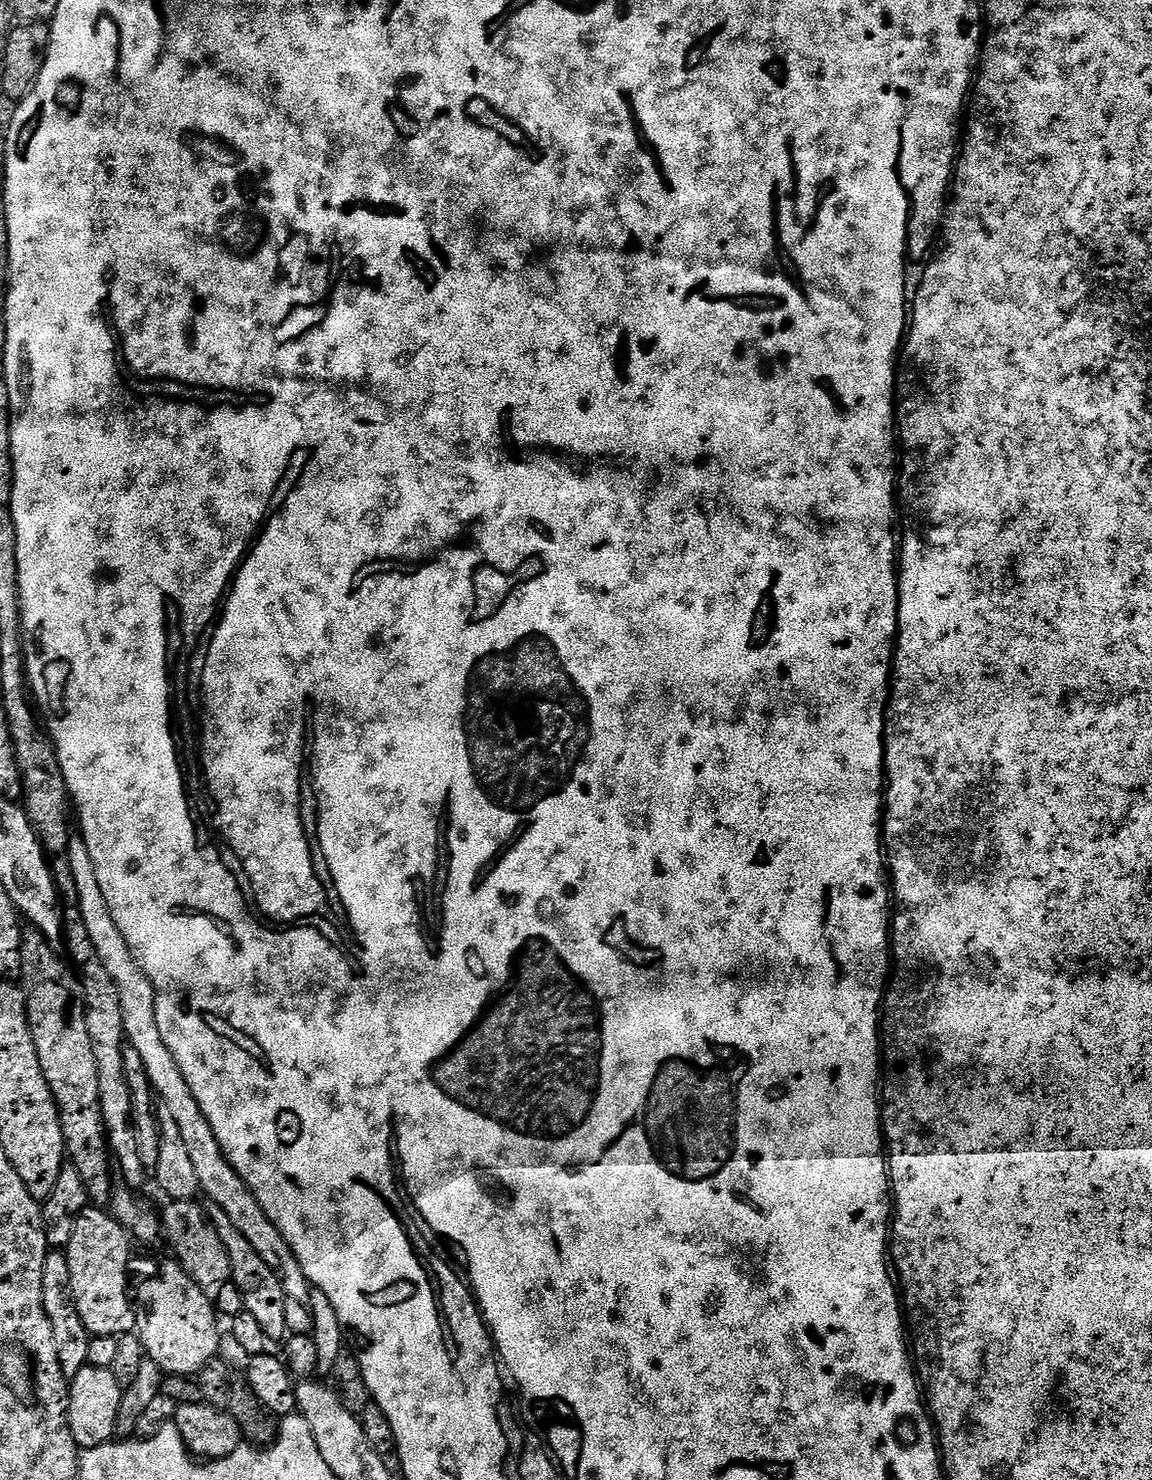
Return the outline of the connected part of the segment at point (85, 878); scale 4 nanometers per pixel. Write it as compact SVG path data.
M74 834L68 847L68 869L74 874L74 887L78 890L78 906L82 910L82 922L86 922L86 930L90 933L90 942L94 942L94 950L98 950L98 958L102 958L102 966L114 978L114 986L118 986L120 1013L124 1026L124 1039L127 1047L138 1050L142 1058L142 1066L146 1066L146 1076L152 1084L155 1099L163 1108L170 1110L180 1127L182 1139L188 1148L194 1171L198 1173L198 1186L206 1197L208 1204L226 1210L230 1222L234 1222L234 1230L242 1234L258 1250L260 1261L280 1280L280 1288L287 1298L307 1304L313 1287L308 1283L306 1274L298 1262L298 1258L290 1250L286 1238L270 1222L266 1210L258 1202L258 1198L248 1189L248 1184L234 1170L234 1166L226 1158L218 1138L214 1138L214 1130L210 1130L210 1122L206 1122L206 1114L202 1114L202 1106L198 1106L198 1098L190 1091L186 1078L182 1078L182 1070L178 1070L178 1062L174 1062L174 1054L170 1054L166 1042L162 1042L162 1033L158 1031L158 1014L156 1013L156 991L146 978L146 974L138 966L134 954L130 954L130 946L126 946L126 938L122 938L122 930L118 930L118 922L110 914L110 906L106 906L106 894L102 894L102 885L98 882L98 873L94 871L94 862L90 859L90 850L86 850L83 836Z

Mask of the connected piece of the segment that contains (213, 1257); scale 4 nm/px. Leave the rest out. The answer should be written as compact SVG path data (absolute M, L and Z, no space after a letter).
M168 1200L163 1212L159 1213L163 1239L168 1239L172 1247L171 1255L175 1257L184 1272L196 1284L205 1290L215 1290L221 1284L233 1279L230 1254L222 1238L208 1221L208 1214L203 1203L196 1200Z

